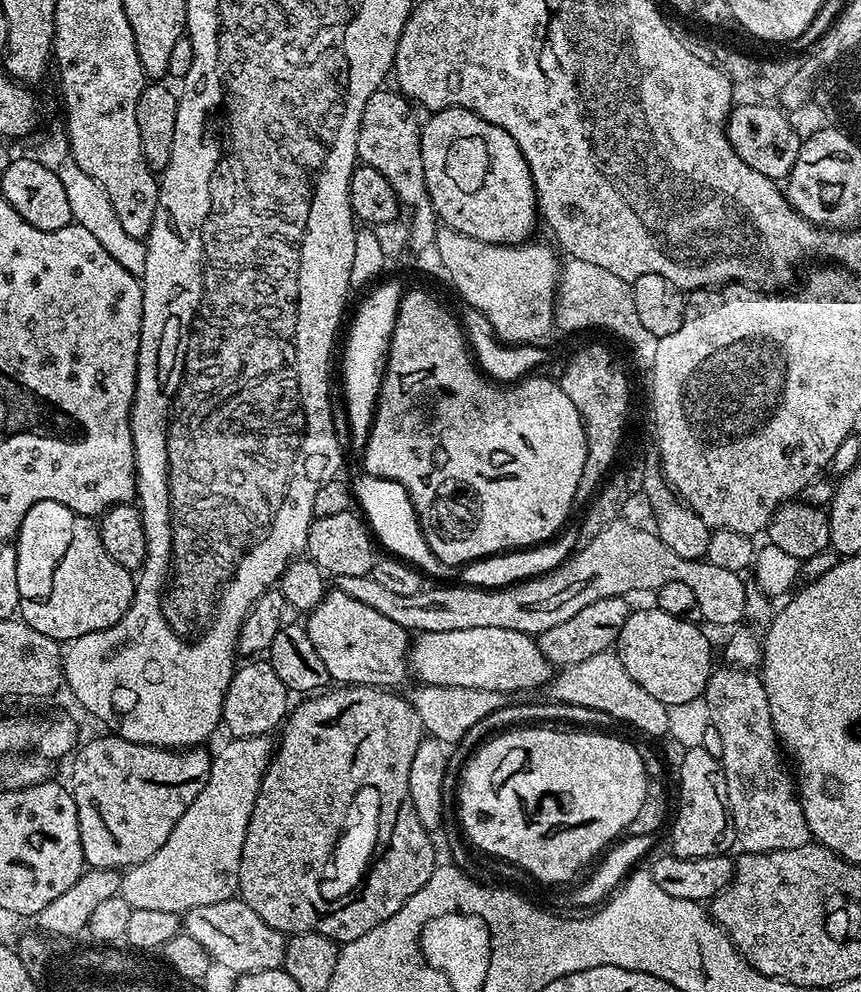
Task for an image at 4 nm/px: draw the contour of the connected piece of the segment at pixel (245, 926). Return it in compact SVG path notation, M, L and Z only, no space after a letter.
M233 898L190 909L183 913L182 928L194 942L198 942L198 946L202 946L202 950L206 950L213 965L221 964L231 974L270 970L284 963L285 933L274 930L274 926L266 926L266 922L262 922L242 899Z

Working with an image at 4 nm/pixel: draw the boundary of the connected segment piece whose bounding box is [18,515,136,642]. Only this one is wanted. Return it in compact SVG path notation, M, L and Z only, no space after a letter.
M76 515L74 535L70 538L70 546L66 546L66 554L62 554L62 562L58 562L54 570L50 594L42 600L21 600L18 616L24 623L38 630L38 634L46 634L46 638L57 642L71 642L91 632L101 632L114 626L132 605L135 593L136 581L133 573L118 566L118 562L114 562L114 558L106 554L106 546L102 546L99 523L91 516Z

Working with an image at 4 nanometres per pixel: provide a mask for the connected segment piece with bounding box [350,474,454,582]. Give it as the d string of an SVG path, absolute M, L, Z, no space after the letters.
M367 474L359 475L354 478L351 477L350 487L354 493L355 503L358 505L373 537L381 545L384 543L392 551L389 553L393 557L415 566L425 577L437 576L440 579L437 581L447 581L449 579L447 576L454 572L453 565L442 563L430 550L430 546L424 537L424 531L420 529L420 518L417 516L403 486L386 478Z

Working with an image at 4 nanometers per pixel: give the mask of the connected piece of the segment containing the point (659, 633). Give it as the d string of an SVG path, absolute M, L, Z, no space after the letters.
M644 608L638 609L637 612L636 609L629 611L626 626L622 626L622 634L614 645L622 666L626 666L626 674L630 674L630 678L634 678L634 682L638 682L638 686L642 686L646 694L658 698L658 702L663 704L690 702L691 699L703 697L704 688L714 671L712 644L704 637L705 629L699 623L674 618L674 614L666 614L659 610L651 611L647 612Z

